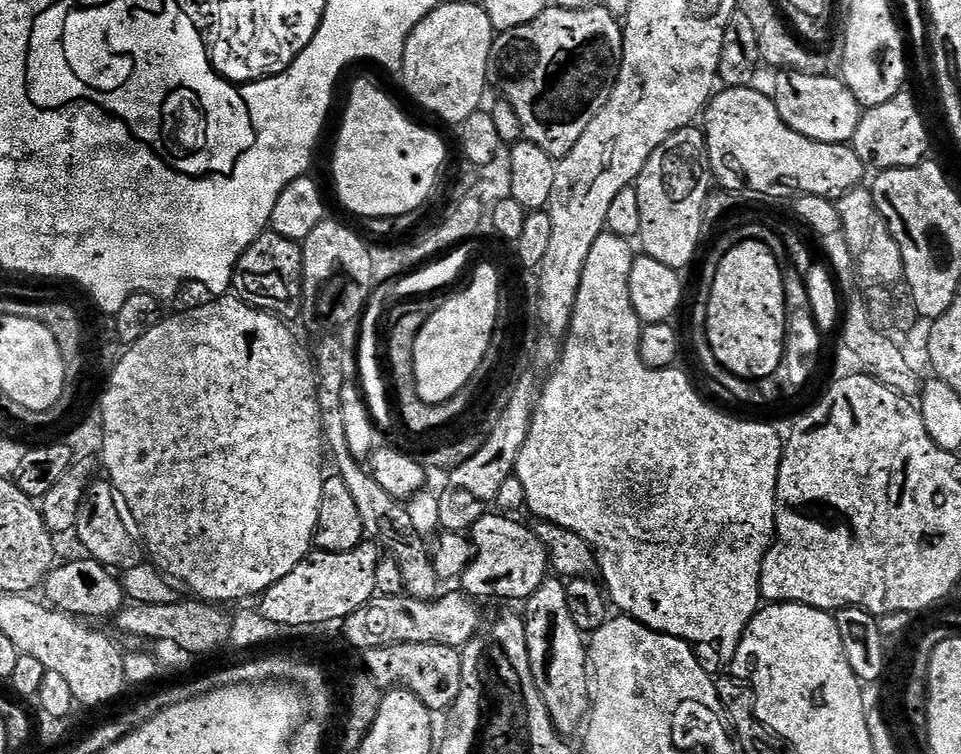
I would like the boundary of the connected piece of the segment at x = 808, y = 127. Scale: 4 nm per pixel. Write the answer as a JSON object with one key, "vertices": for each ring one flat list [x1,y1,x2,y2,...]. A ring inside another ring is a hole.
{"vertices":[[793,72,787,78,788,88,796,99,792,104,792,113,786,116,793,130,824,144,848,144,856,137,862,107,839,75,811,76]]}

